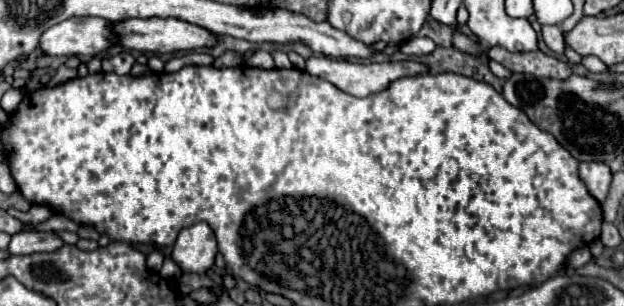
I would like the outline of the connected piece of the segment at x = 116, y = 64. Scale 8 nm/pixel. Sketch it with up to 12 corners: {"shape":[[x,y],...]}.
{"shape":[[127,52],[103,60],[103,72],[129,74],[135,58]]}

